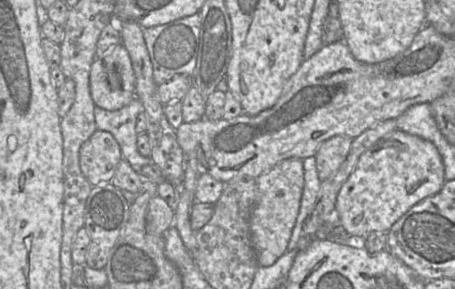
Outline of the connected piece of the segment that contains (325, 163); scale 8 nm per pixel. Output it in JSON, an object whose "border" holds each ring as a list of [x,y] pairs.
{"border":[[[336,135],[319,146],[315,158],[320,181],[331,177],[346,160],[354,138]]]}

